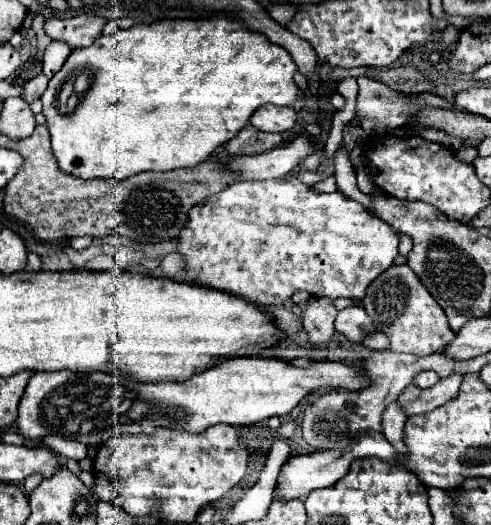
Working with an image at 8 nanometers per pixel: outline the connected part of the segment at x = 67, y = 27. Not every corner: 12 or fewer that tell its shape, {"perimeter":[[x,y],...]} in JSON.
{"perimeter":[[92,16],[52,18],[44,30],[72,50],[94,42],[106,22]]}

